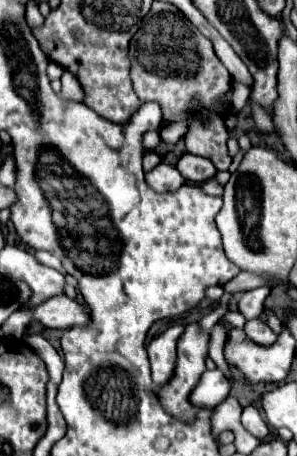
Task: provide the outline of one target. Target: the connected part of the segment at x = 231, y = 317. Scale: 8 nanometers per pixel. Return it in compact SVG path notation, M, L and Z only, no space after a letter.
M235 294L228 312L223 316L223 320L235 327L243 328L247 320L239 313L237 309L238 302L239 296L238 294Z

